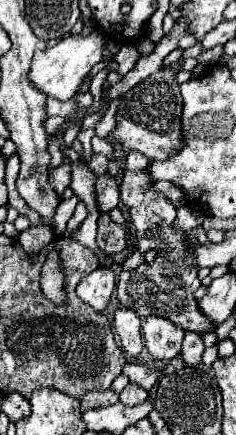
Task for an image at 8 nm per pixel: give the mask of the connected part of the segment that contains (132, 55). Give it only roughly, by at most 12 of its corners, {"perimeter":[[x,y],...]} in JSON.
{"perimeter":[[124,44],[116,54],[118,74],[128,74],[140,58],[134,44]]}

